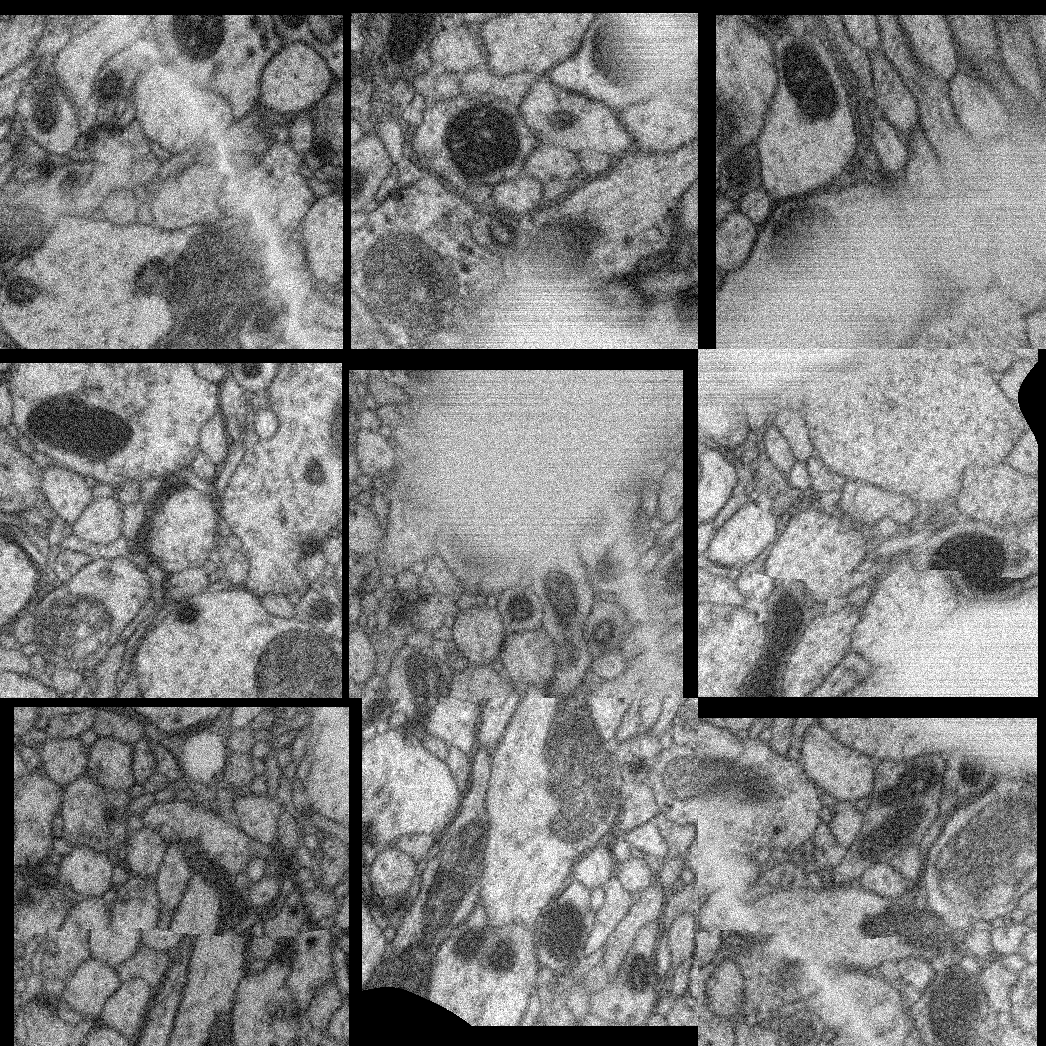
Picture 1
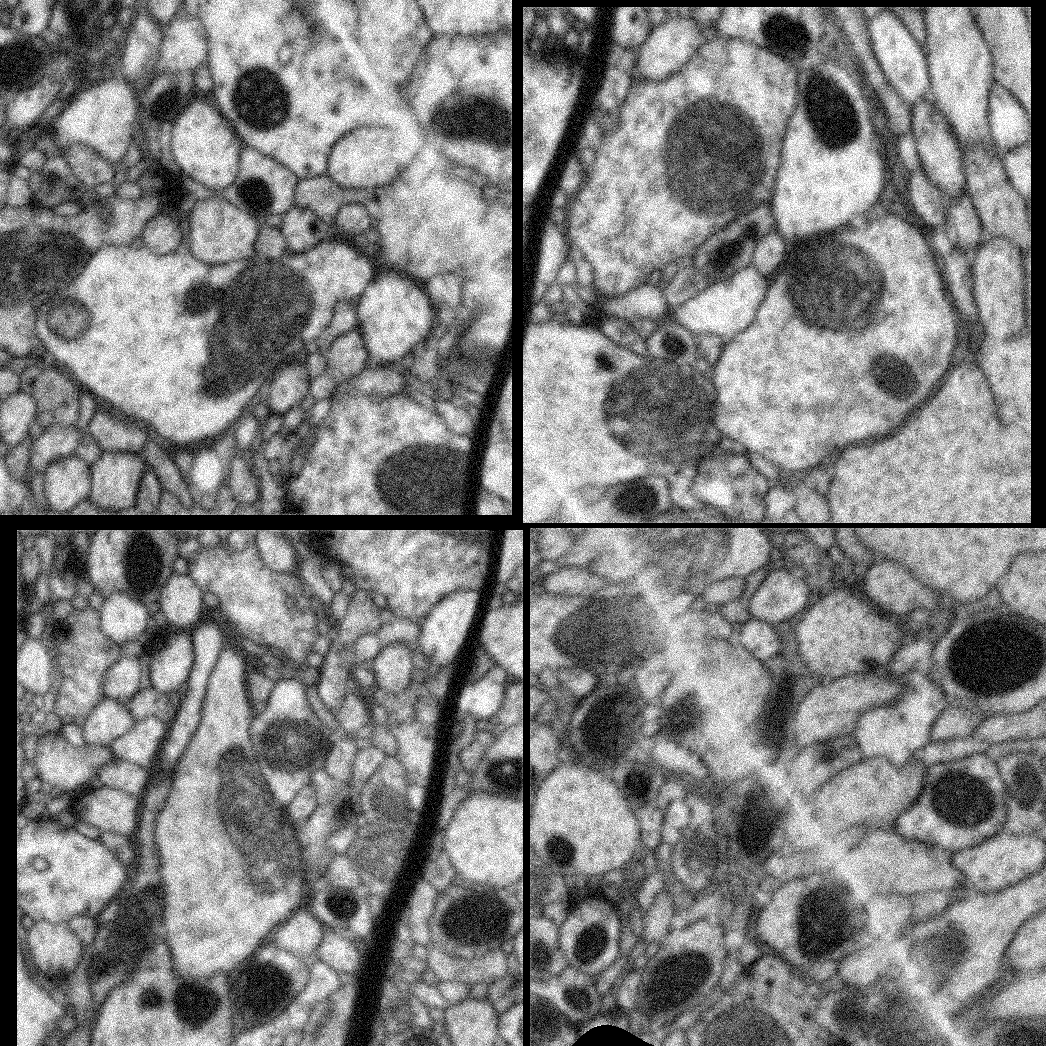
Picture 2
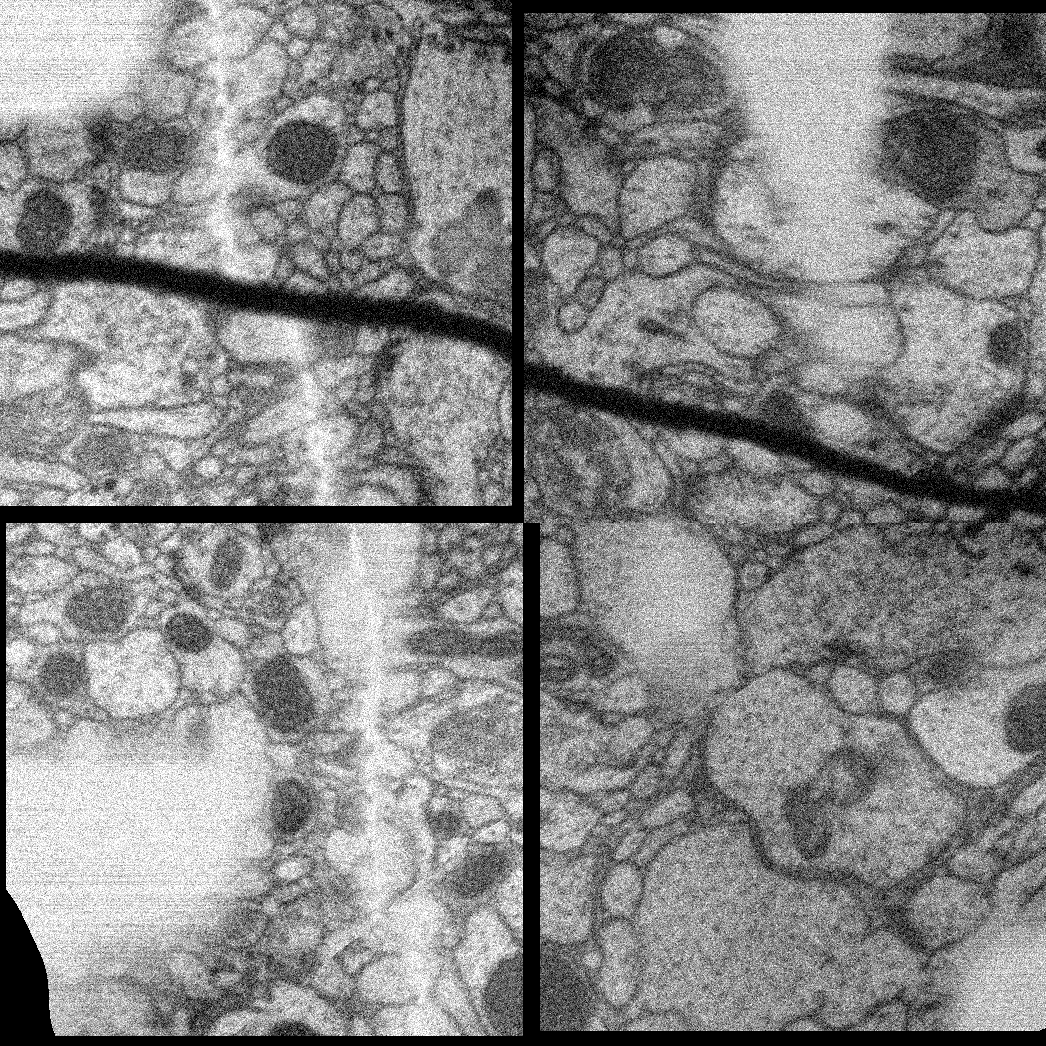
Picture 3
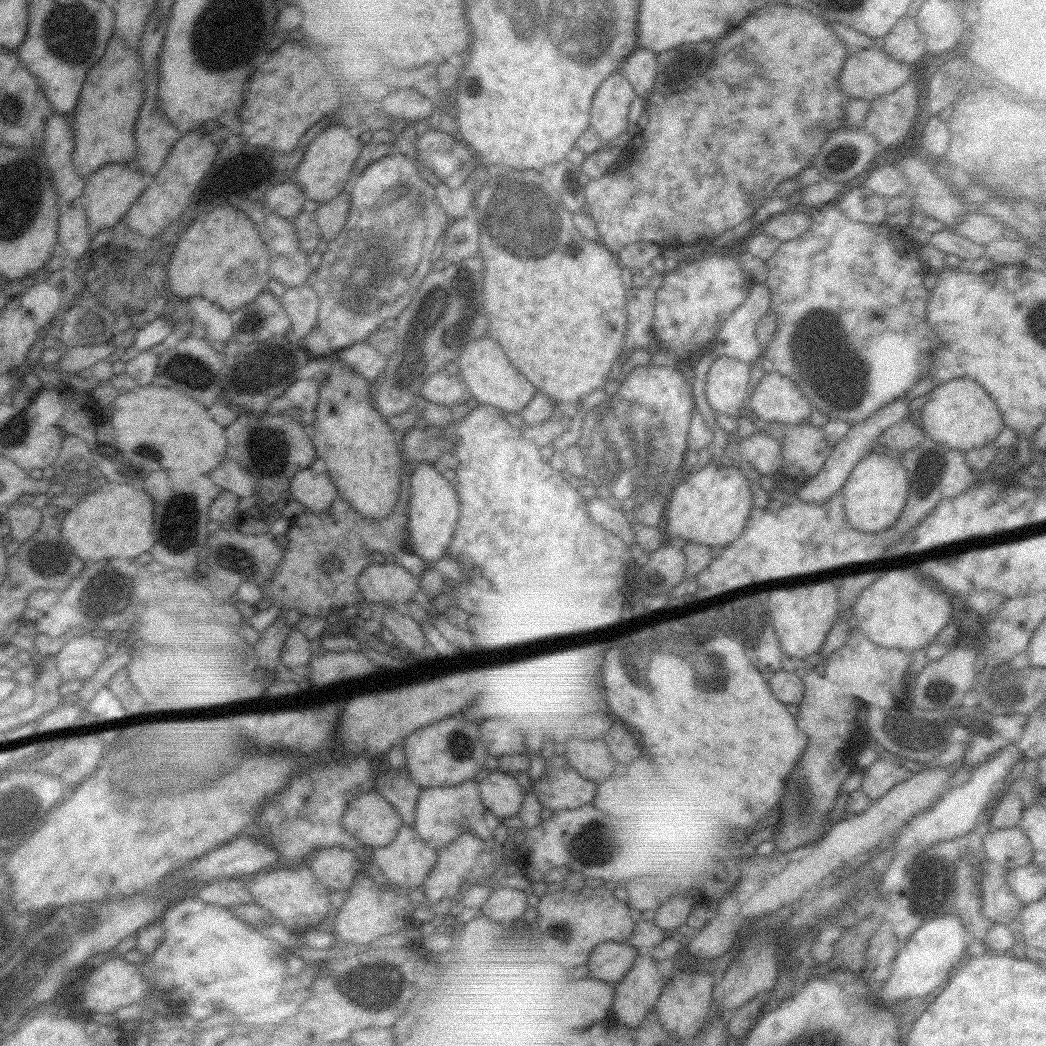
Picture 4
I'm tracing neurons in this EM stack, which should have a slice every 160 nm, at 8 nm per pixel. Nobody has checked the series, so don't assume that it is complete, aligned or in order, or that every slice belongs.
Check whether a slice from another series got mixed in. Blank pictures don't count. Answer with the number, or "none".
none

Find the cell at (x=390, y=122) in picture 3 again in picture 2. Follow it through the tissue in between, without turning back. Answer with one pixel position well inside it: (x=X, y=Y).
(x=15, y=417)

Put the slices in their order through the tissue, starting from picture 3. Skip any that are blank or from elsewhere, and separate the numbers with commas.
3, 4, 1, 2

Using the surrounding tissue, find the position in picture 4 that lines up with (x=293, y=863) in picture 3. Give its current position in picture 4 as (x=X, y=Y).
(x=162, y=330)

